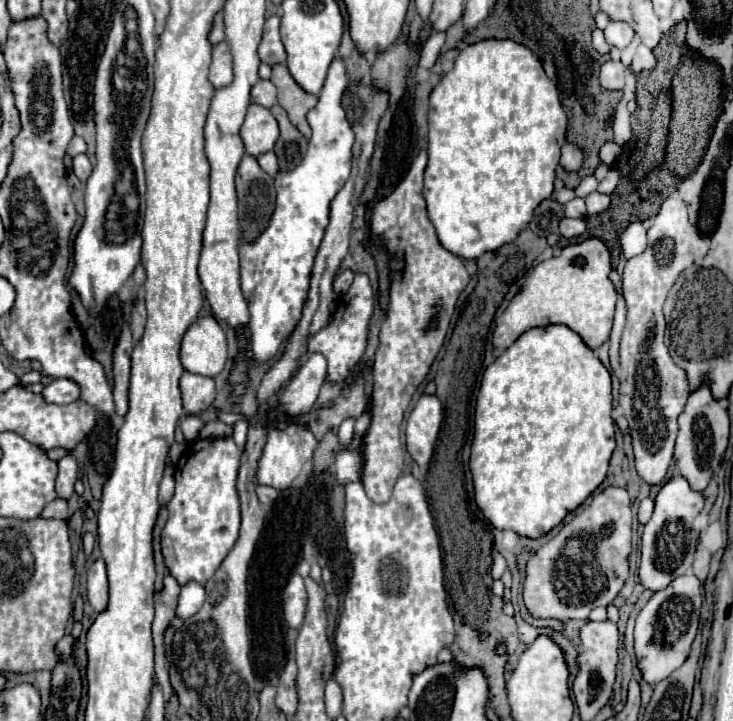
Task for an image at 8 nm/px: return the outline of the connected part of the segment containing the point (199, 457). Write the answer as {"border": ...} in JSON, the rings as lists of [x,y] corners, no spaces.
{"border":[[[232,437],[198,439],[176,463],[176,493],[168,501],[168,521],[162,531],[162,555],[170,575],[186,585],[190,579],[204,583],[220,567],[240,533],[240,499],[236,477],[240,451]]]}

